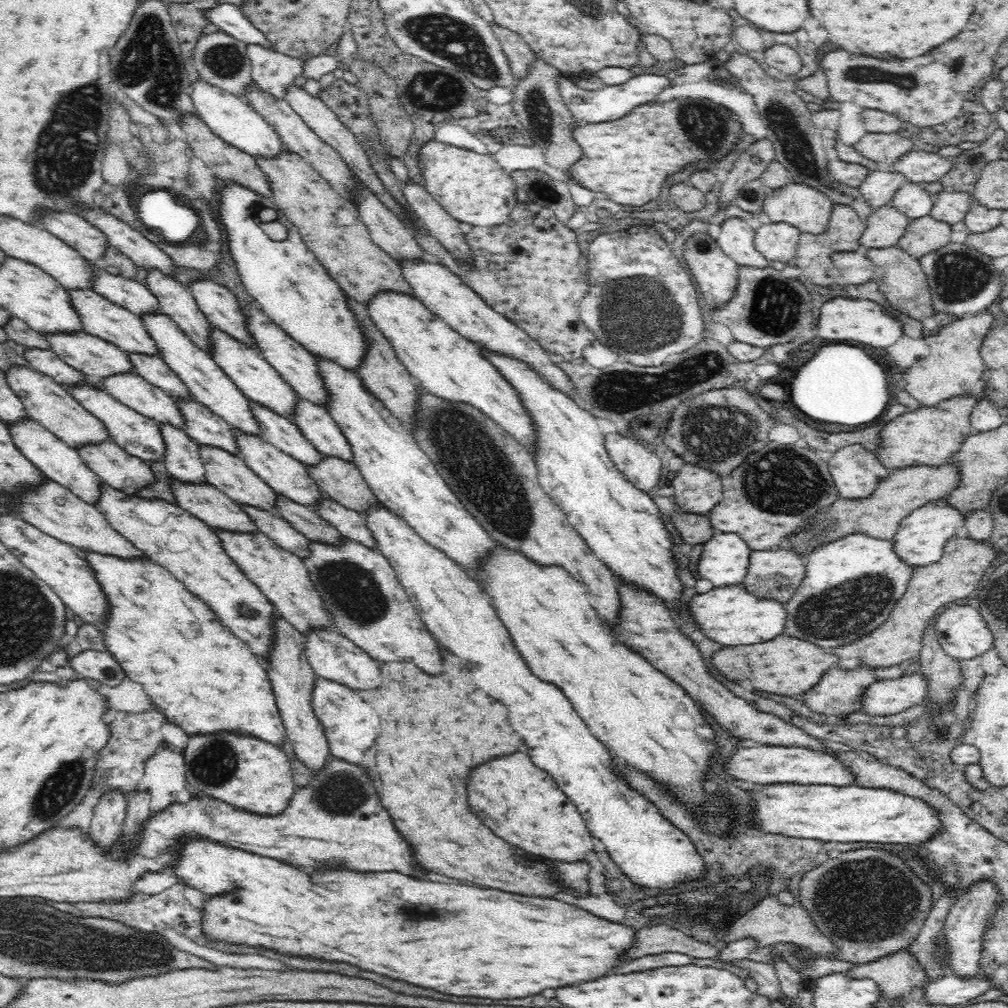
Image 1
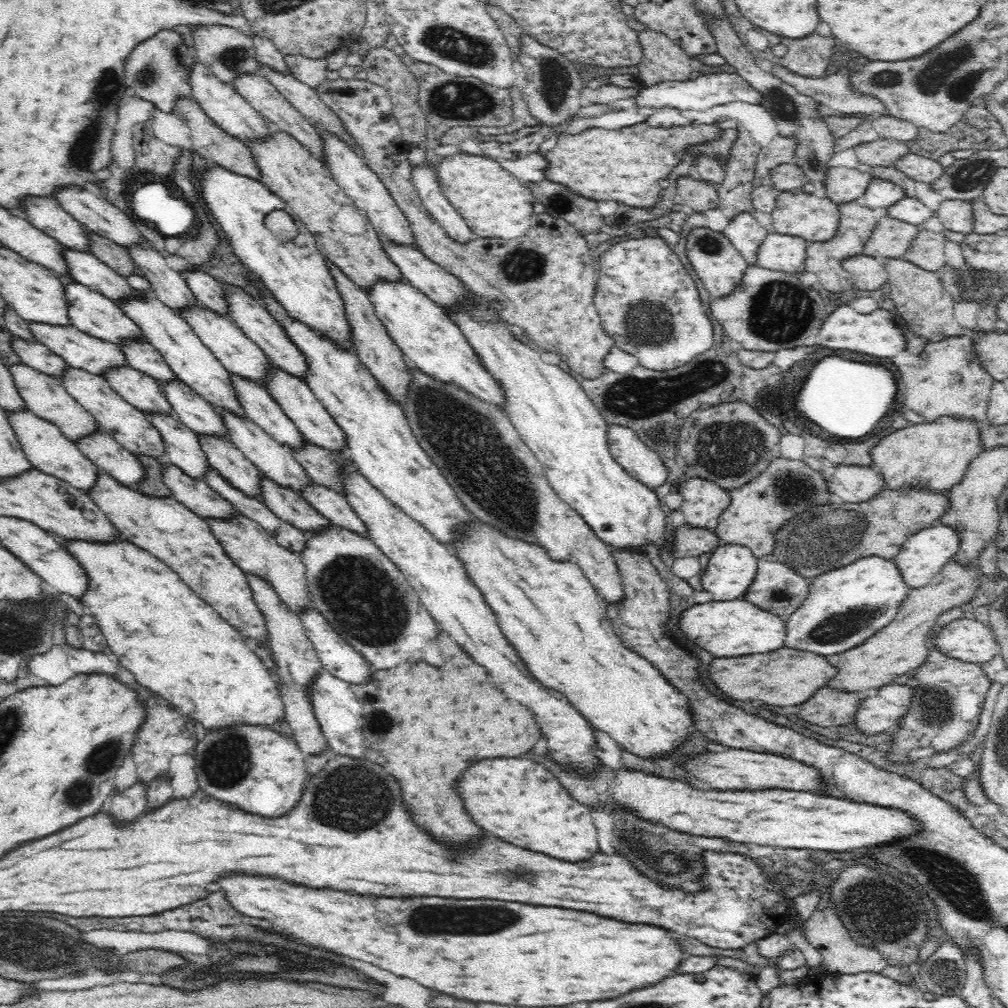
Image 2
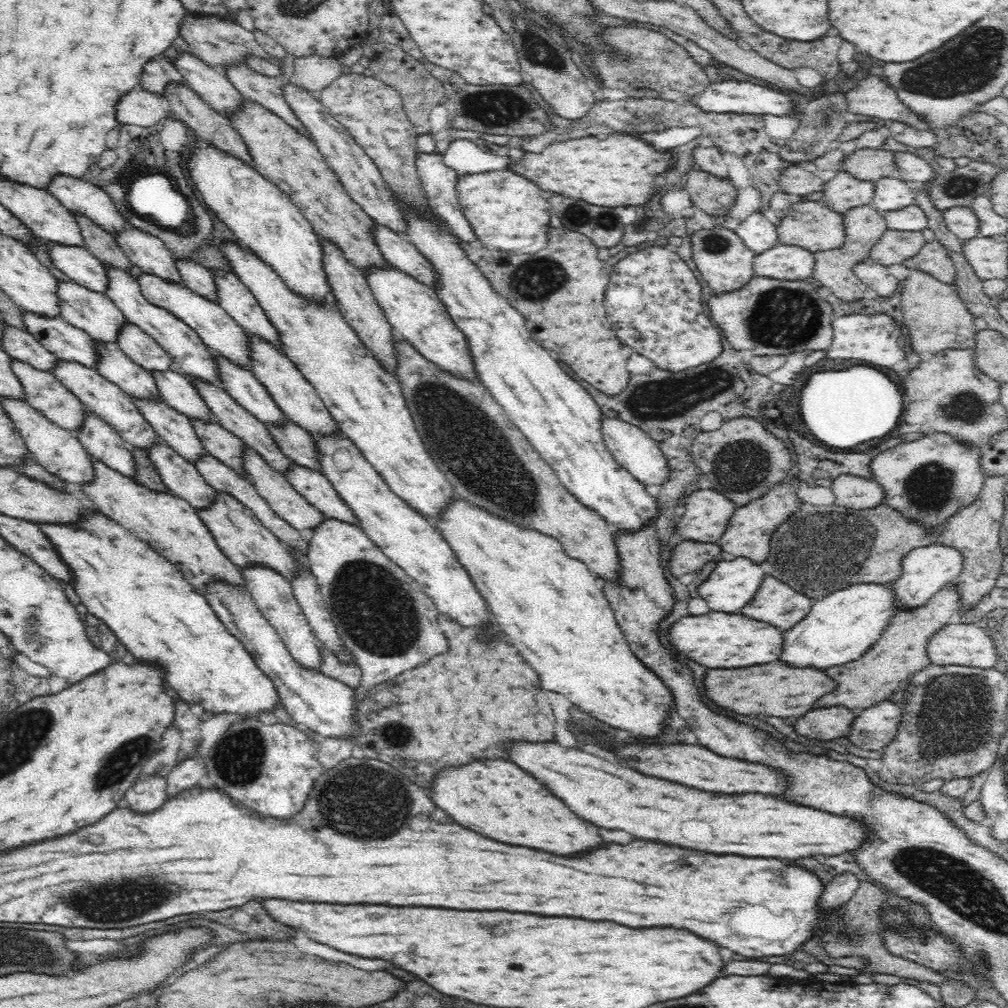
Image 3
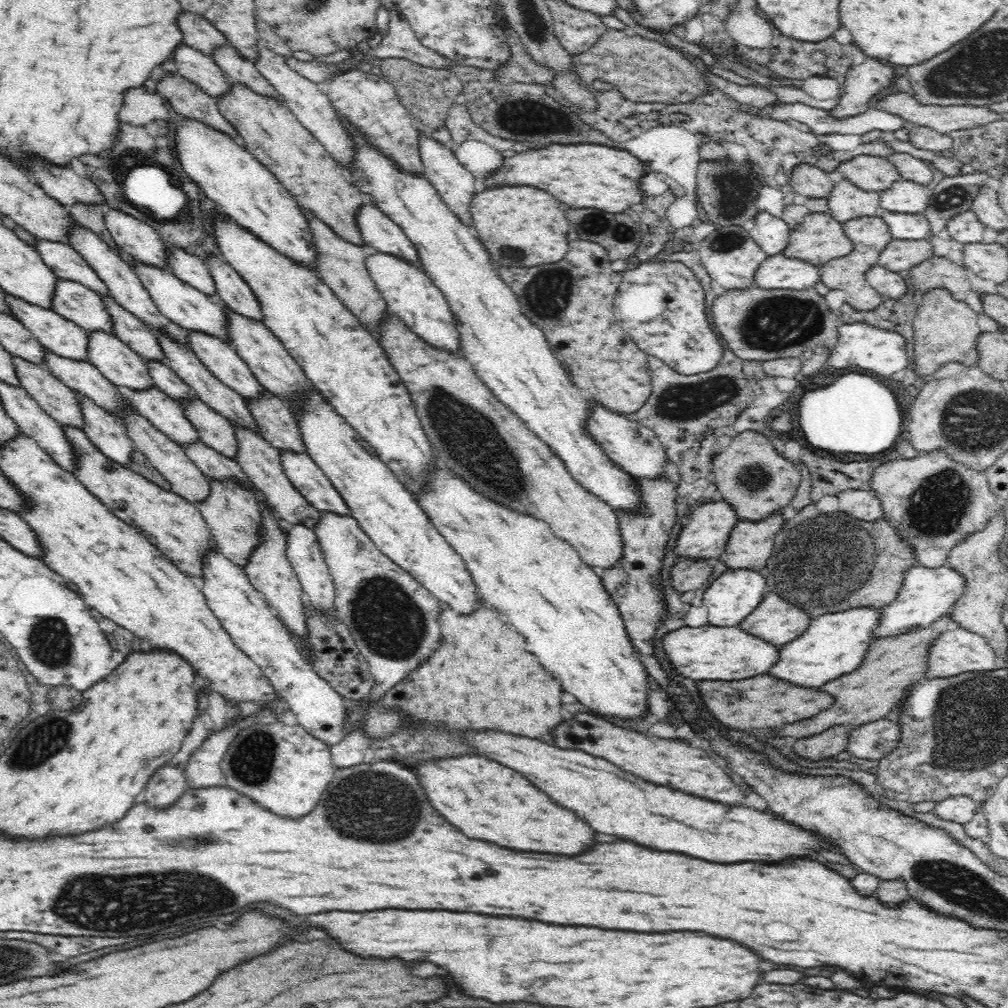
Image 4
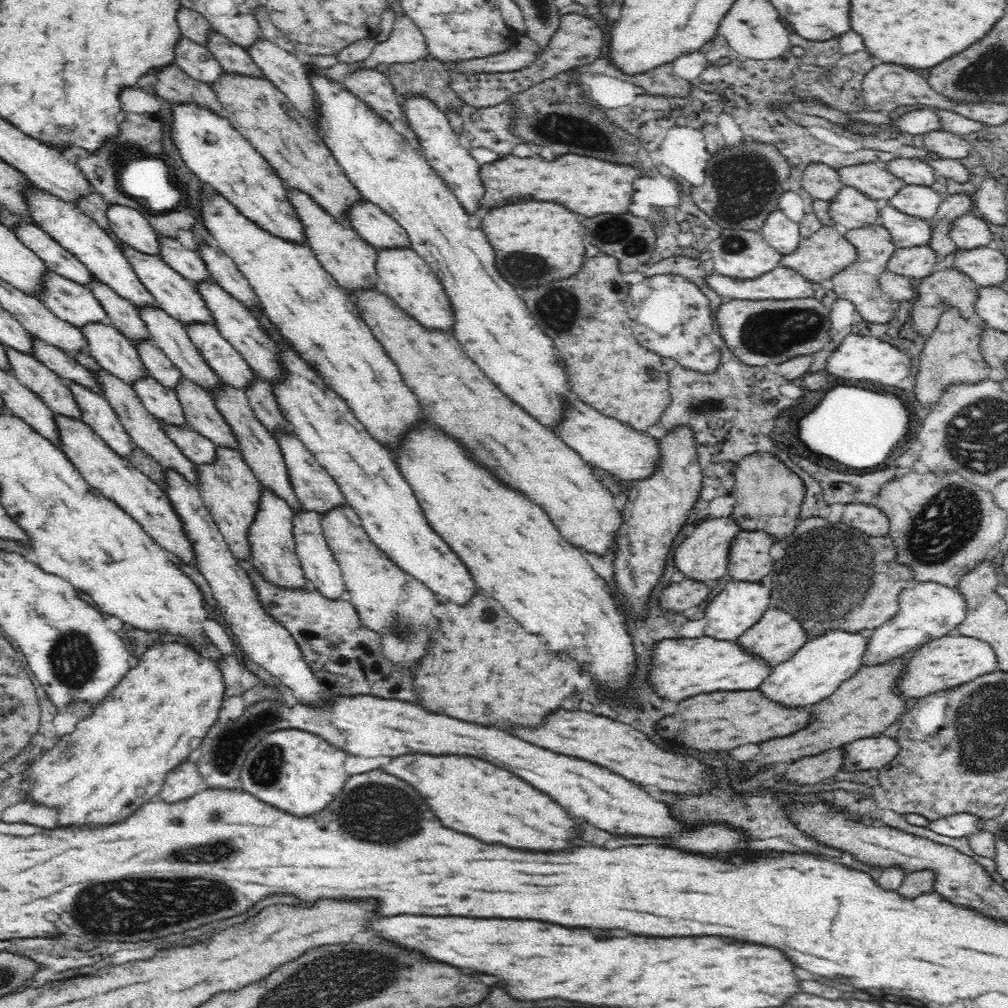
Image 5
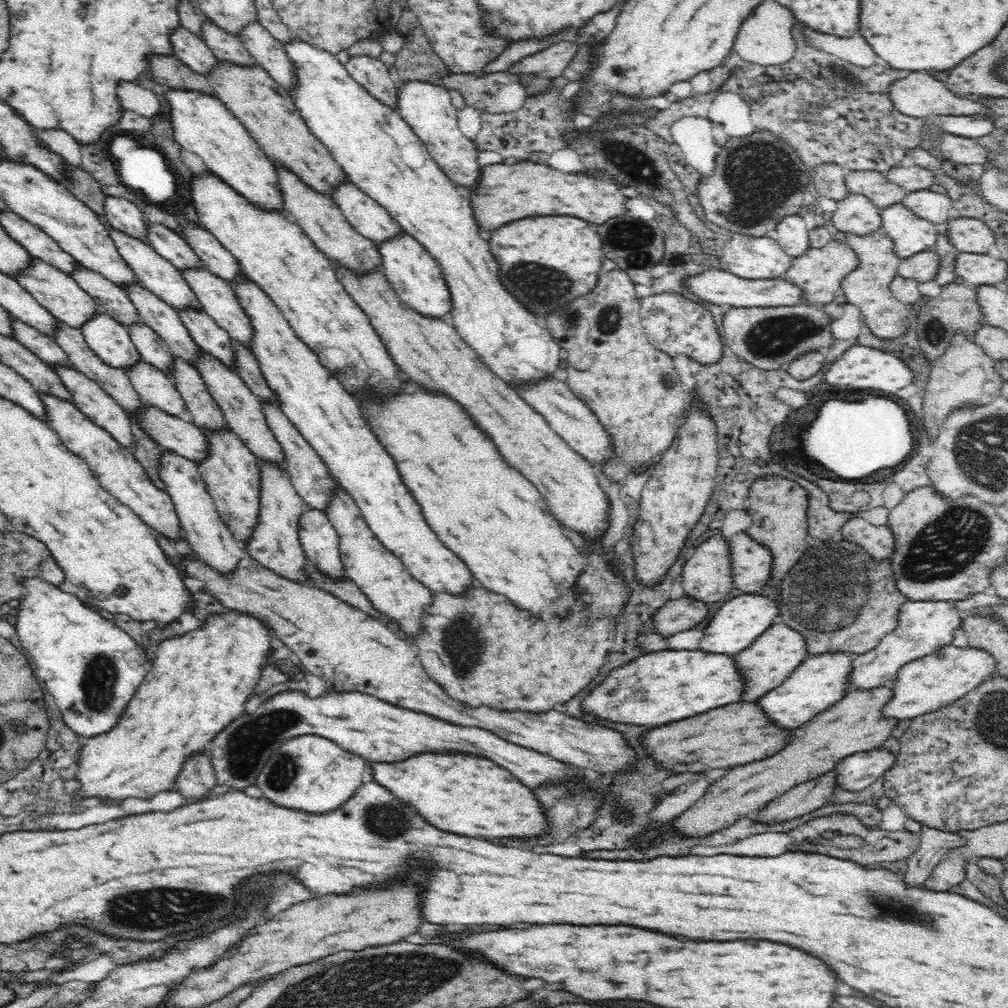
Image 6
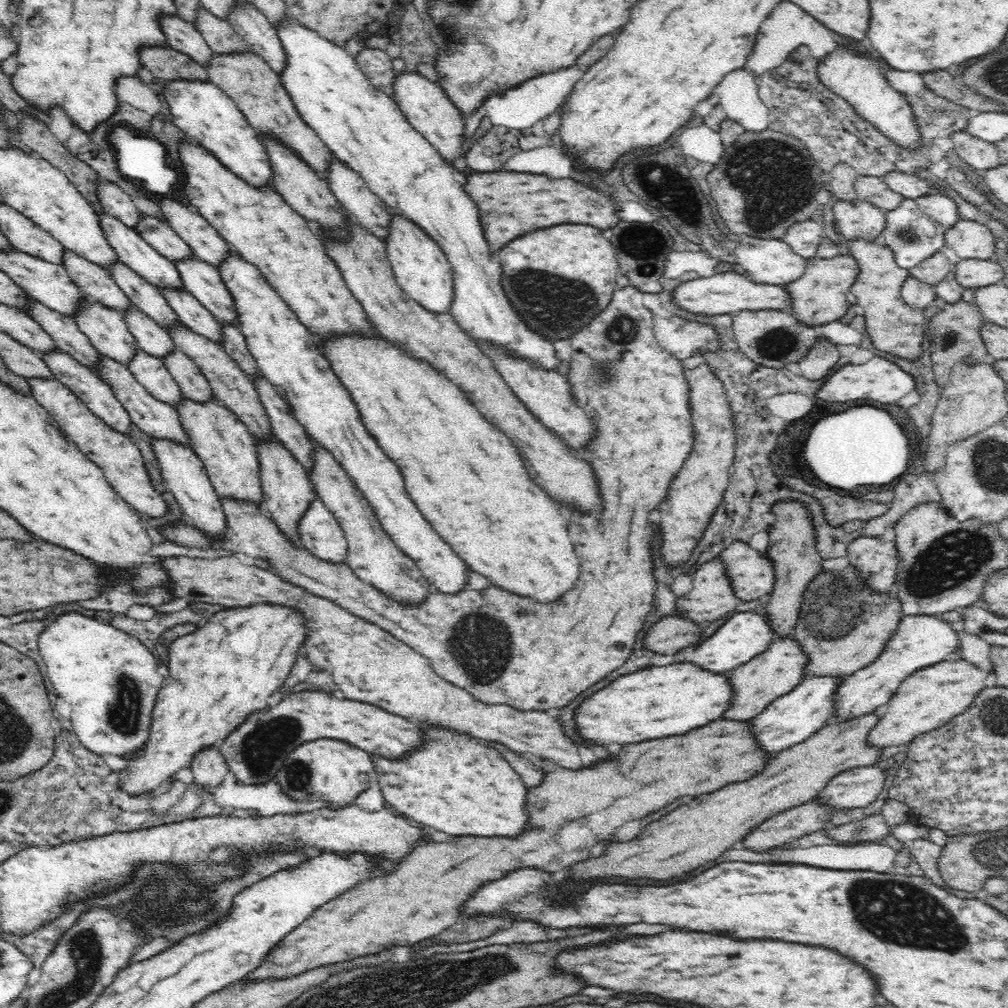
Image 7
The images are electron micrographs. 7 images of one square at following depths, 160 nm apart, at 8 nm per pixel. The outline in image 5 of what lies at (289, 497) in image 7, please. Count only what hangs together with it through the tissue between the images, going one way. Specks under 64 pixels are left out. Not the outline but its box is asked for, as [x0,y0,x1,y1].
[249,492,307,590]

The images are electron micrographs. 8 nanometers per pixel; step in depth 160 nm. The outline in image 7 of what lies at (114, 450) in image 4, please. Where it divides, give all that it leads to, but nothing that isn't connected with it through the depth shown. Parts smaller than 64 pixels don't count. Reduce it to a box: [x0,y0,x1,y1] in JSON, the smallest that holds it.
[40,349,133,436]

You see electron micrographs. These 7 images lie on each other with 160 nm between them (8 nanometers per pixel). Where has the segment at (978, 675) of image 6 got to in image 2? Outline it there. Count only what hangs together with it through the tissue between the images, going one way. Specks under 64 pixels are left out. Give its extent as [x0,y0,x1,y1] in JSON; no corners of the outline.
[931,618,999,664]

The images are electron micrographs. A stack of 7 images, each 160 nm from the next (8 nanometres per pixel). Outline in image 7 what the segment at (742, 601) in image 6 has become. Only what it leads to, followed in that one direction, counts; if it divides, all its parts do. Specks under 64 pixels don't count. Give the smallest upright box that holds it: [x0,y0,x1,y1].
[692,610,777,673]

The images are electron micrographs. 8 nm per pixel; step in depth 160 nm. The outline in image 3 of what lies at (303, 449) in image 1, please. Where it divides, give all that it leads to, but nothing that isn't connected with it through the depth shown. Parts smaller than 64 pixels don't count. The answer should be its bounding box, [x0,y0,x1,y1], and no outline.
[216,355,290,426]

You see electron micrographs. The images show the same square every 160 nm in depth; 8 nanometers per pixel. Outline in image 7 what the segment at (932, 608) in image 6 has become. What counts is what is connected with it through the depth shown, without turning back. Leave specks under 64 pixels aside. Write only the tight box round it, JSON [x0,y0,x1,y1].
[835,614,958,720]

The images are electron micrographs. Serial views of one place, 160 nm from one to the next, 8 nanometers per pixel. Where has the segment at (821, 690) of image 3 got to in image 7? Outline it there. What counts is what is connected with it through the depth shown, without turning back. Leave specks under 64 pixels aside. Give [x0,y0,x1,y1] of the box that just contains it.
[241,718,771,982]

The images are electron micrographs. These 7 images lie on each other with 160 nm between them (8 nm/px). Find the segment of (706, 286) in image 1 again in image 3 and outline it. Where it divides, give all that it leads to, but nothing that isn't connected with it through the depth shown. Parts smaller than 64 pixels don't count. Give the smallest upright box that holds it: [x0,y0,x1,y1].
[691,227,756,293]

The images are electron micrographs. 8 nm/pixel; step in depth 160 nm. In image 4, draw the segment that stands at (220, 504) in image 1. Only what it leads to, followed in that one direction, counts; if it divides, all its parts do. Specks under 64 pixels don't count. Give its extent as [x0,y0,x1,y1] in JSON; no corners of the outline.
[123,409,211,503]

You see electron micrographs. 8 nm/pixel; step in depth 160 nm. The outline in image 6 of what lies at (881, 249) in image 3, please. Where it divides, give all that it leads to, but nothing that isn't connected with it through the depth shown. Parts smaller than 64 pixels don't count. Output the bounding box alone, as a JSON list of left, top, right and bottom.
[898,249,940,284]

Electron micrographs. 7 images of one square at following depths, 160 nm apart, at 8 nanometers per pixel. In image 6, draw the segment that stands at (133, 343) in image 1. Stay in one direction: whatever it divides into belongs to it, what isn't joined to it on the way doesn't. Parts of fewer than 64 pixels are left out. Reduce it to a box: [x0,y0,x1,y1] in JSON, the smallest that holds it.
[16,258,97,329]

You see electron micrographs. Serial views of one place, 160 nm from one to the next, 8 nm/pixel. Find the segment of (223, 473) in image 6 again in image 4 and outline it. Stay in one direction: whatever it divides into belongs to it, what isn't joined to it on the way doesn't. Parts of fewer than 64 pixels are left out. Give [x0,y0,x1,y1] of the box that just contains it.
[196,481,263,569]

